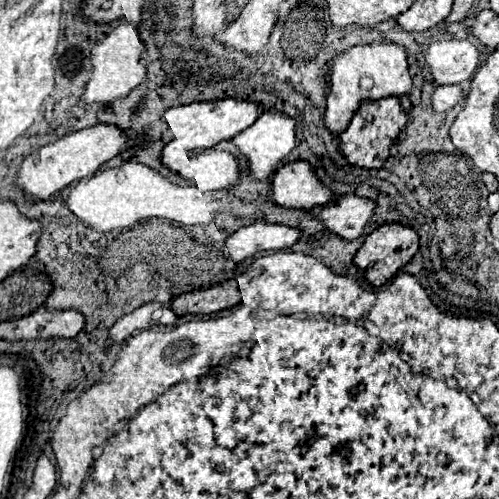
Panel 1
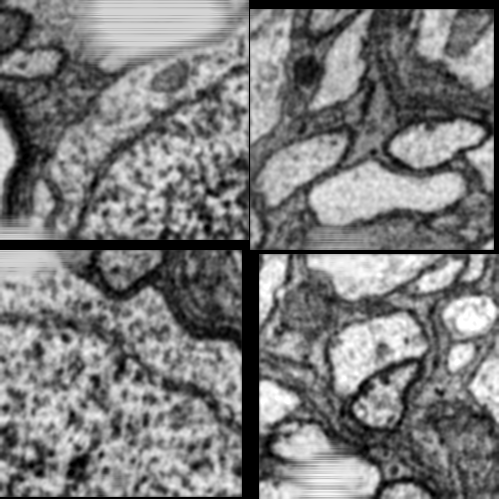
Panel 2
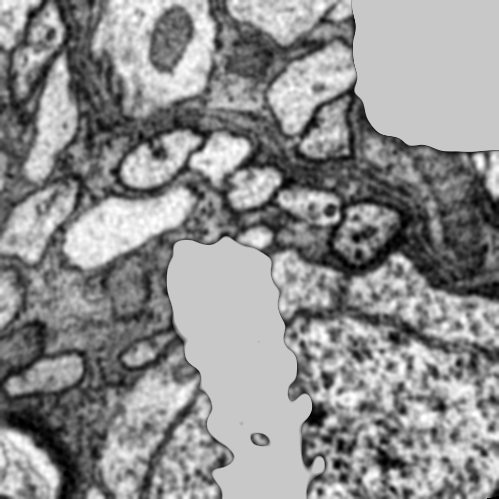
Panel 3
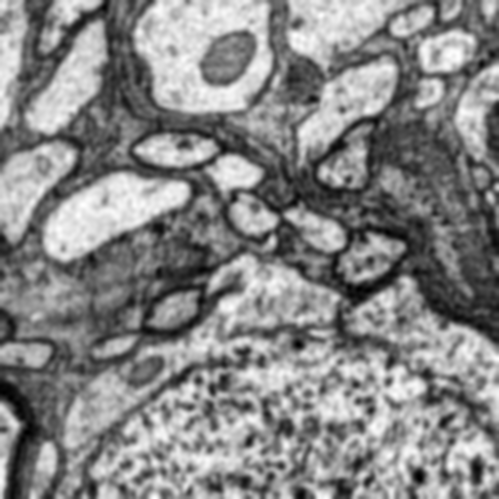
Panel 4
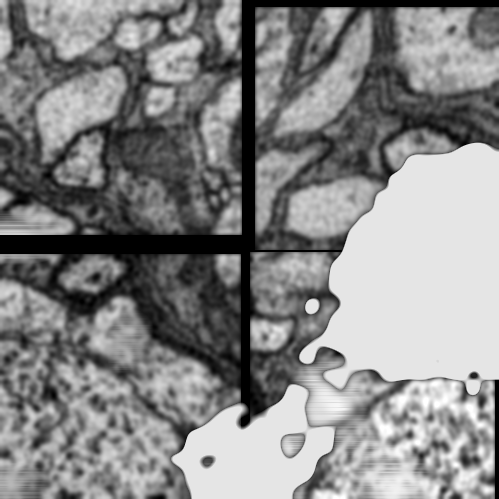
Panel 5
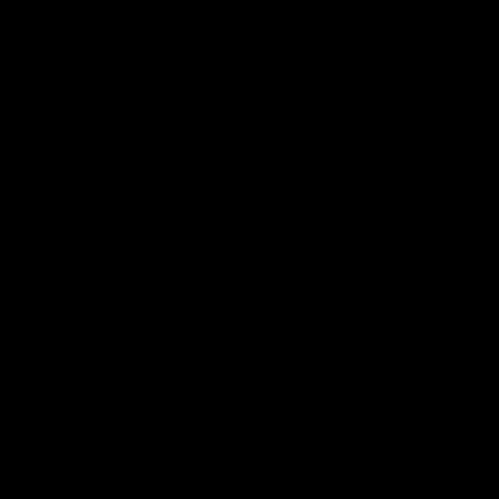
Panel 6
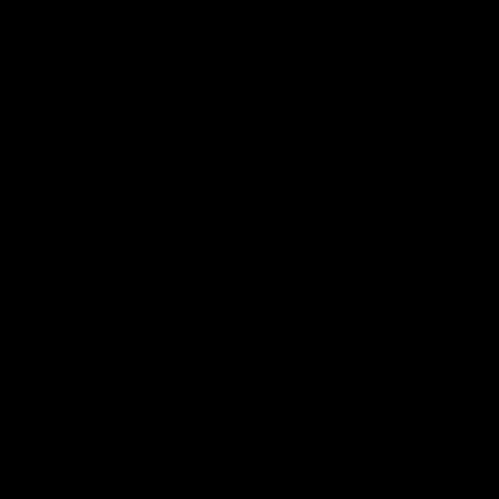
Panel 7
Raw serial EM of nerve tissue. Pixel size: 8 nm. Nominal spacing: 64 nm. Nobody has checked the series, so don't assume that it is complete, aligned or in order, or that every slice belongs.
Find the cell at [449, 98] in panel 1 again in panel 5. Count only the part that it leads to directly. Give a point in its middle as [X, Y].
[159, 101]

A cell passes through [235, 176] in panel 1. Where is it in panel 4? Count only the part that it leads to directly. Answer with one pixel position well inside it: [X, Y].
[121, 200]

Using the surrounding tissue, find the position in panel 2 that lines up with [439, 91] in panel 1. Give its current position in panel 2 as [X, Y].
[462, 349]

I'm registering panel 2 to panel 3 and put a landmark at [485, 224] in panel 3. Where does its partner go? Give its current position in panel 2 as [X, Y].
[229, 279]

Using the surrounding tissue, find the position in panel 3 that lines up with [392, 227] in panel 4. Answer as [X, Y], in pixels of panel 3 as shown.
[378, 201]

